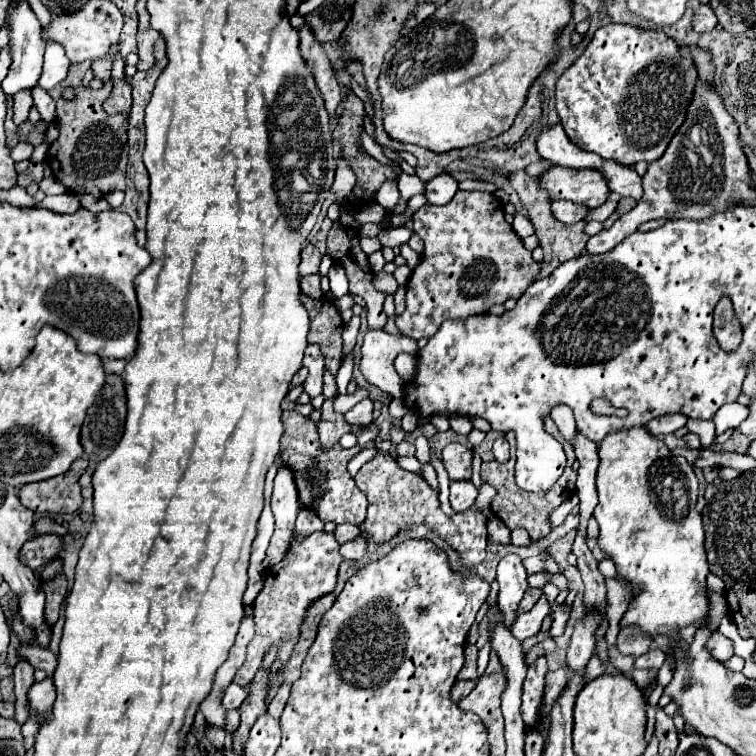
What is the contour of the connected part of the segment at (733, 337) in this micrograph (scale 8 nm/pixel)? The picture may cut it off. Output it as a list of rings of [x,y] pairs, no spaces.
[[[728,297],[718,301],[713,314],[713,332],[722,349],[731,353],[736,351],[742,339],[742,328],[733,312]]]

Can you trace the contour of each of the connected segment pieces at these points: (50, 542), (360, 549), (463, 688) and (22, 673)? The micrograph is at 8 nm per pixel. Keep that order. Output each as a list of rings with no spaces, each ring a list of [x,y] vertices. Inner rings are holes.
[[[46,533],[46,535],[38,535],[34,539],[28,539],[24,543],[24,547],[18,553],[18,559],[28,565],[32,571],[44,567],[46,563],[50,563],[60,551],[64,549],[64,541],[60,535],[54,533]]]
[[[358,535],[356,539],[352,541],[346,541],[342,547],[340,547],[340,555],[344,559],[350,559],[350,561],[356,561],[356,559],[362,559],[366,555],[366,539],[362,535]]]
[[[476,678],[471,681],[455,681],[452,685],[452,691],[450,691],[450,697],[454,703],[458,703],[462,697],[466,697],[470,691],[473,690],[480,678]]]
[[[20,659],[14,667],[14,693],[16,693],[16,721],[24,723],[28,719],[26,693],[34,683],[34,669],[26,659]]]

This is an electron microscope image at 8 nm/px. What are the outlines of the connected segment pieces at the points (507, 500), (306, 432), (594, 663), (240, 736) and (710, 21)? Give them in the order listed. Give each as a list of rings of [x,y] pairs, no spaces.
[[[550,417],[544,419],[544,428],[550,435],[564,445],[564,451],[567,457],[565,470],[558,480],[558,483],[556,483],[552,489],[548,489],[548,491],[544,491],[544,493],[526,493],[526,491],[522,491],[522,489],[516,485],[516,481],[514,481],[516,439],[514,439],[514,433],[512,433],[512,431],[506,433],[506,439],[508,439],[508,443],[510,443],[510,455],[512,455],[510,461],[504,463],[504,465],[498,463],[498,461],[482,463],[482,481],[488,481],[488,483],[492,483],[492,485],[498,489],[498,495],[494,497],[490,509],[492,509],[494,515],[500,517],[510,529],[516,529],[516,527],[526,529],[526,531],[530,533],[530,539],[532,539],[532,541],[536,541],[536,539],[540,539],[540,537],[546,537],[546,535],[552,531],[552,527],[550,527],[550,513],[552,513],[564,499],[568,499],[570,495],[576,493],[576,471],[572,469],[572,463],[576,461],[576,457],[574,457],[574,447],[562,437]]]
[[[284,411],[282,413],[282,423],[284,423],[284,435],[280,439],[280,461],[288,467],[292,467],[296,475],[296,485],[298,485],[298,495],[300,495],[300,505],[312,507],[318,517],[334,523],[354,523],[360,525],[366,519],[366,507],[368,501],[356,487],[354,479],[350,477],[346,463],[362,449],[362,447],[352,447],[352,449],[342,449],[340,445],[334,445],[328,451],[322,451],[318,443],[318,431],[316,425],[308,419],[302,417],[296,411]]]
[[[594,655],[590,661],[588,661],[588,665],[586,665],[586,669],[584,669],[584,675],[586,675],[586,681],[590,681],[590,679],[596,679],[596,677],[600,677],[600,675],[604,675],[604,671],[606,671],[606,667],[604,667],[604,663],[598,659],[598,655]]]
[[[276,647],[270,649],[270,653],[266,653],[264,663],[260,667],[260,671],[256,673],[256,677],[252,679],[252,691],[248,693],[246,701],[240,707],[242,713],[242,723],[236,729],[236,735],[232,737],[232,749],[234,753],[242,755],[242,747],[240,743],[244,743],[244,739],[248,739],[248,727],[252,727],[252,723],[256,723],[256,719],[266,713],[266,697],[268,697],[268,689],[266,689],[266,681],[268,681],[268,665],[276,659]]]
[[[700,5],[700,9],[694,13],[694,21],[692,21],[692,25],[694,25],[694,31],[696,31],[696,33],[714,31],[716,25],[718,25],[718,19],[716,19],[712,7],[708,7],[708,5]]]

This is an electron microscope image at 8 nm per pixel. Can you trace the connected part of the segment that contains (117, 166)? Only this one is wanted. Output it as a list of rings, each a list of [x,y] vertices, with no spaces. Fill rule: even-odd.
[[[74,63],[70,67],[68,77],[50,89],[48,93],[56,101],[56,113],[58,113],[58,125],[60,125],[60,137],[50,145],[46,161],[52,167],[56,179],[68,189],[68,193],[88,193],[96,199],[102,199],[114,189],[126,189],[124,177],[126,177],[126,161],[128,161],[128,121],[122,115],[108,115],[102,109],[102,103],[108,99],[112,91],[112,83],[106,83],[102,89],[82,89],[84,73],[88,71],[90,63]],[[64,89],[72,89],[76,95],[74,99],[66,101],[62,99]]]

